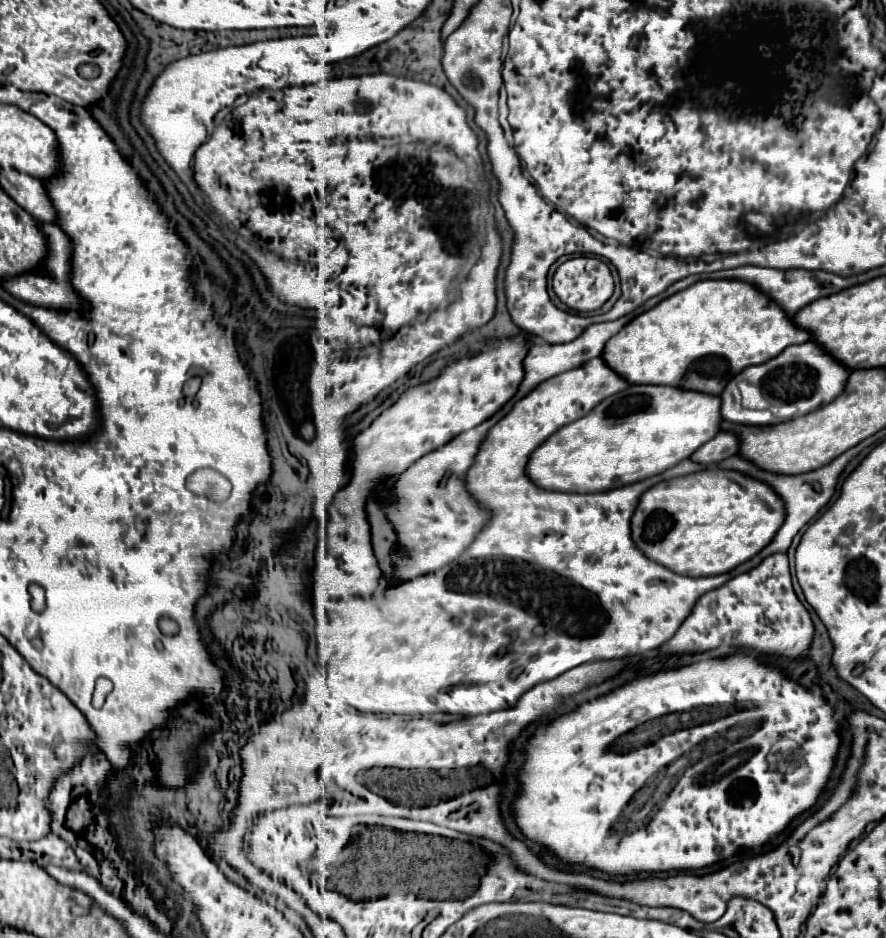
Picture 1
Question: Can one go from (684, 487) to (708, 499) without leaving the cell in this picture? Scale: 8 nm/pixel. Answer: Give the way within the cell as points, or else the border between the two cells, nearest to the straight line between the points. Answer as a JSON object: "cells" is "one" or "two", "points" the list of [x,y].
{"cells":"one","points":[[694,493]]}

